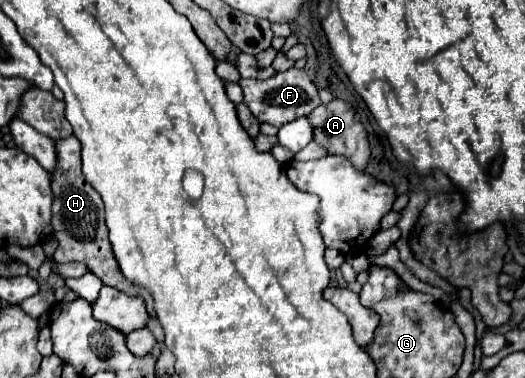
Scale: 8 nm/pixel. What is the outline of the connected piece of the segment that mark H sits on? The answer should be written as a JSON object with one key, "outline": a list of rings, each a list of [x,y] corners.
{"outline":[[[76,136],[56,140],[56,168],[50,172],[50,186],[52,186],[52,234],[58,240],[58,248],[54,252],[54,262],[82,262],[88,266],[92,274],[96,274],[106,286],[118,288],[128,296],[140,296],[146,302],[147,312],[154,316],[154,302],[145,288],[136,288],[128,284],[124,274],[118,268],[118,262],[112,254],[108,242],[108,228],[104,224],[104,204],[100,194],[84,180],[80,170],[80,140]]]}

